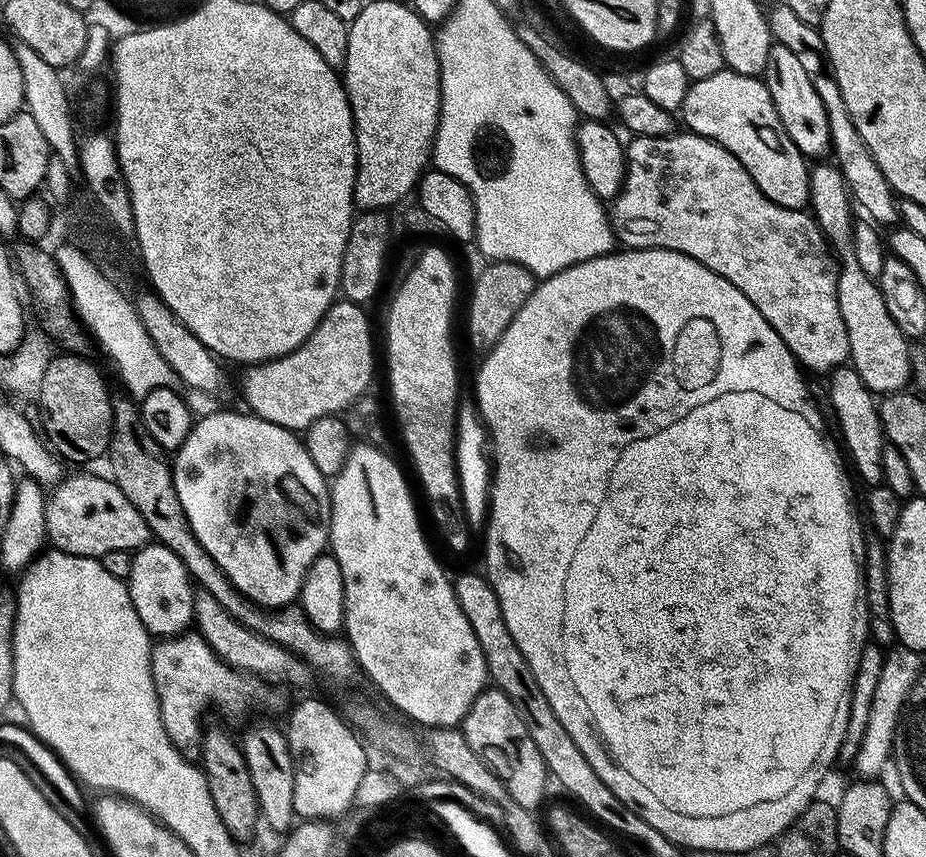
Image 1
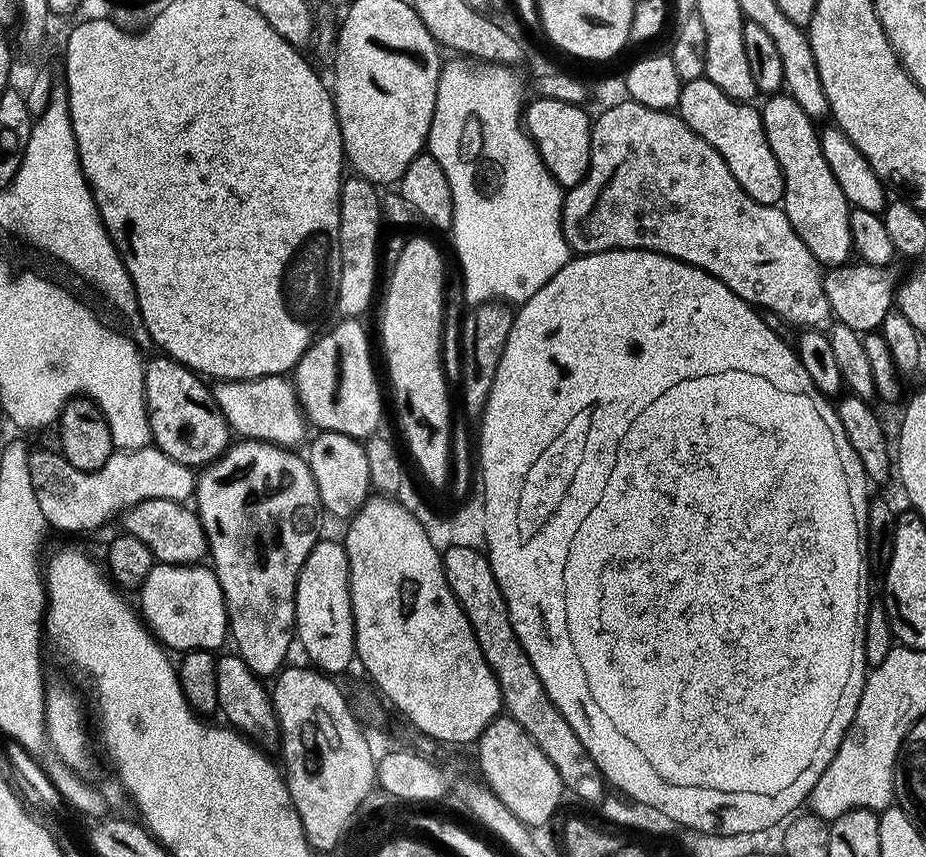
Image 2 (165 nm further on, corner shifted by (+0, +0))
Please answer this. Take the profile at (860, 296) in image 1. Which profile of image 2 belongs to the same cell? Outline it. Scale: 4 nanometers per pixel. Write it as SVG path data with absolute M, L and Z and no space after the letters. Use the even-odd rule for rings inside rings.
M772 94L767 97L768 100L762 107L762 115L764 118L764 133L768 135L768 141L770 146L774 150L774 154L778 158L778 166L782 170L784 175L784 198L782 201L782 207L784 213L790 218L790 222L794 226L794 230L798 234L798 238L802 238L802 242L806 242L806 250L810 250L810 254L814 254L814 258L825 269L833 269L837 266L847 265L850 258L853 255L854 249L852 247L852 231L850 230L850 222L852 221L852 208L848 203L846 194L842 192L842 186L838 184L838 178L834 176L834 170L830 168L830 162L826 162L826 154L822 152L822 146L820 145L820 132L818 128L815 128L813 117L806 114L806 110L802 110L802 106L798 106L798 102L794 102L794 98L787 94Z

